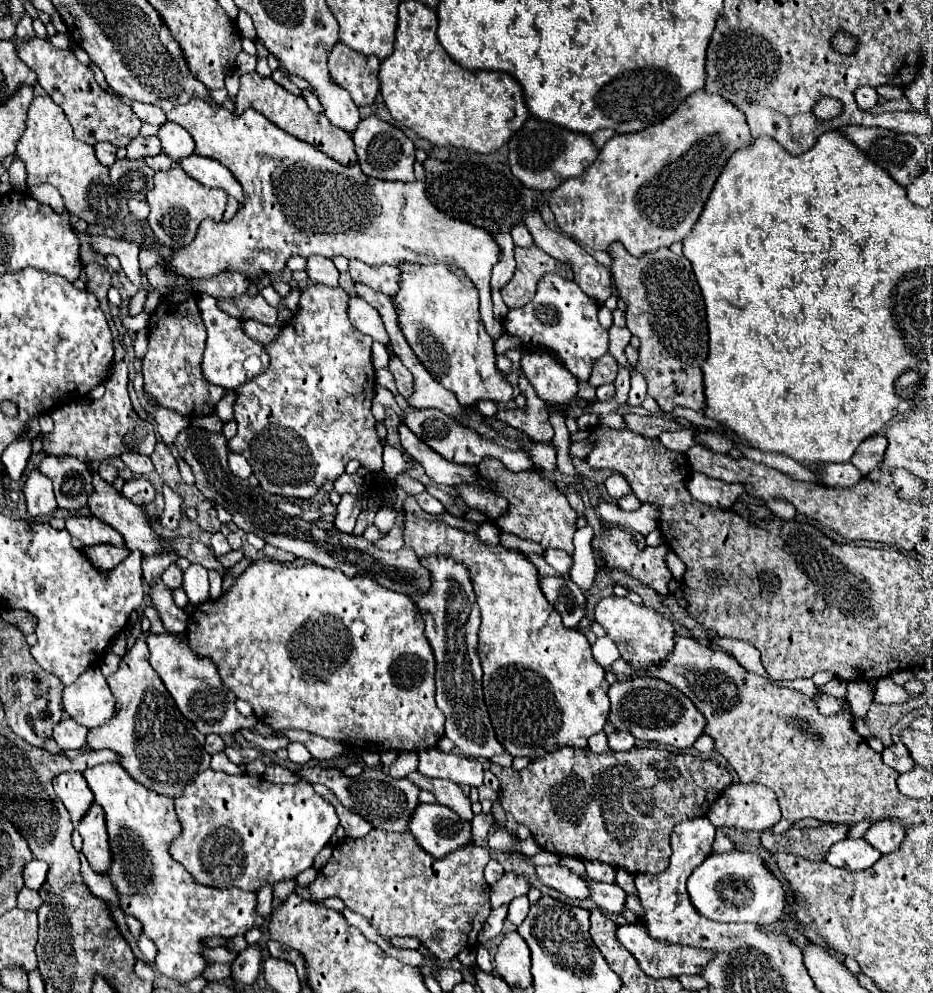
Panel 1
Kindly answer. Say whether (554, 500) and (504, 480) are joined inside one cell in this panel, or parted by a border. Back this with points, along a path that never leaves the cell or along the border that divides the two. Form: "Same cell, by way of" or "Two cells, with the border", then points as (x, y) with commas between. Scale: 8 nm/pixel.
Same cell, by way of (549, 494)

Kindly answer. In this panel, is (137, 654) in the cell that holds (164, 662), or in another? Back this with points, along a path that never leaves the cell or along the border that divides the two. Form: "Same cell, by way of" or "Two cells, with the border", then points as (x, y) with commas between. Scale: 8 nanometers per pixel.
Two cells, with the border (152, 633), (146, 639), (150, 652), (151, 666), (157, 671), (169, 694), (175, 700), (177, 708), (183, 714)

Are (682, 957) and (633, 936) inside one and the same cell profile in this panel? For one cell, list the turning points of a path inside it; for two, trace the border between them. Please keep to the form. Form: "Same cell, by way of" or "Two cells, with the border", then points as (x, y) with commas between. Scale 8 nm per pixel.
Same cell, by way of (665, 948)

